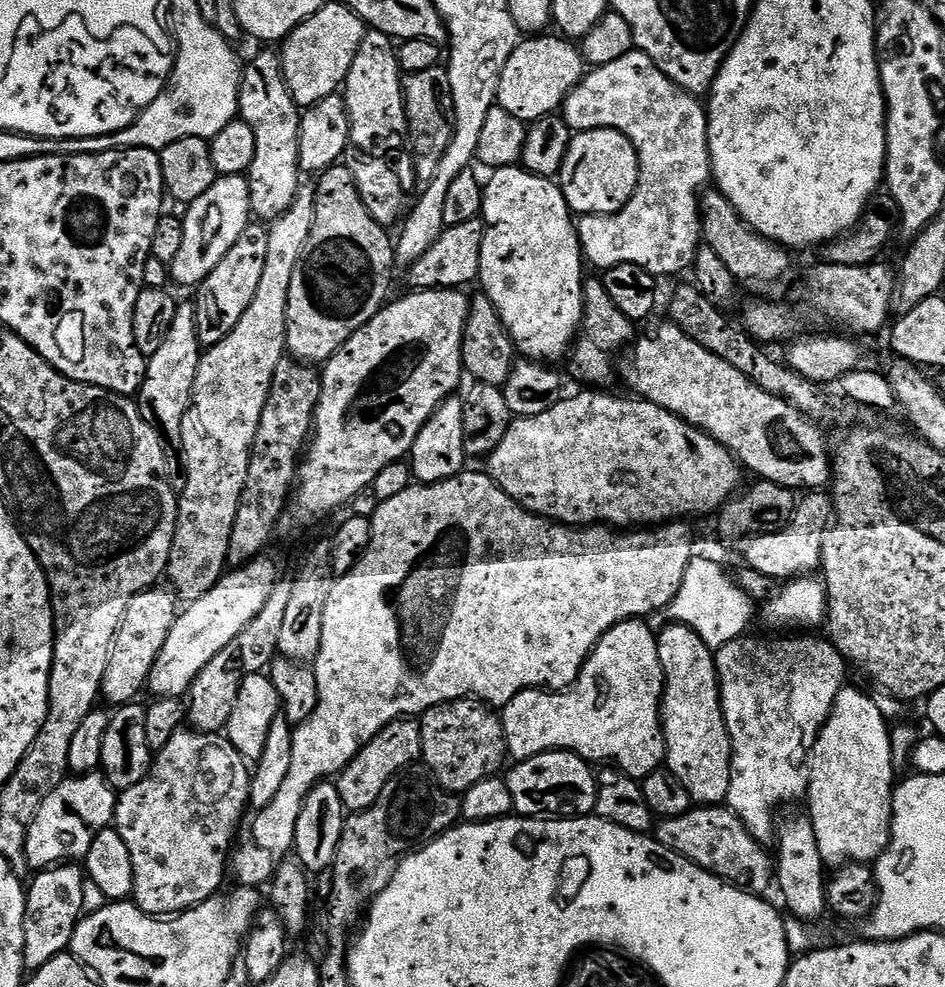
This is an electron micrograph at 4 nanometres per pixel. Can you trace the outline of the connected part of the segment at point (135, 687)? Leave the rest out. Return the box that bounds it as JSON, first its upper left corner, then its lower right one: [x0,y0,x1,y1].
[100,586,178,706]

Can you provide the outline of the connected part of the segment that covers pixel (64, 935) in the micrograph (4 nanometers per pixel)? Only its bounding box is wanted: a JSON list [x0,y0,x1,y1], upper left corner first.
[24,862,86,970]

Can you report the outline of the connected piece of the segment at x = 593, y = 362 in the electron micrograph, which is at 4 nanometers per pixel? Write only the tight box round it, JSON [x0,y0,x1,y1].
[567,279,637,389]

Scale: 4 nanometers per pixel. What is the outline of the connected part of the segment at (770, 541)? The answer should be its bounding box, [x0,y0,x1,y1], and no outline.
[743,490,832,582]

